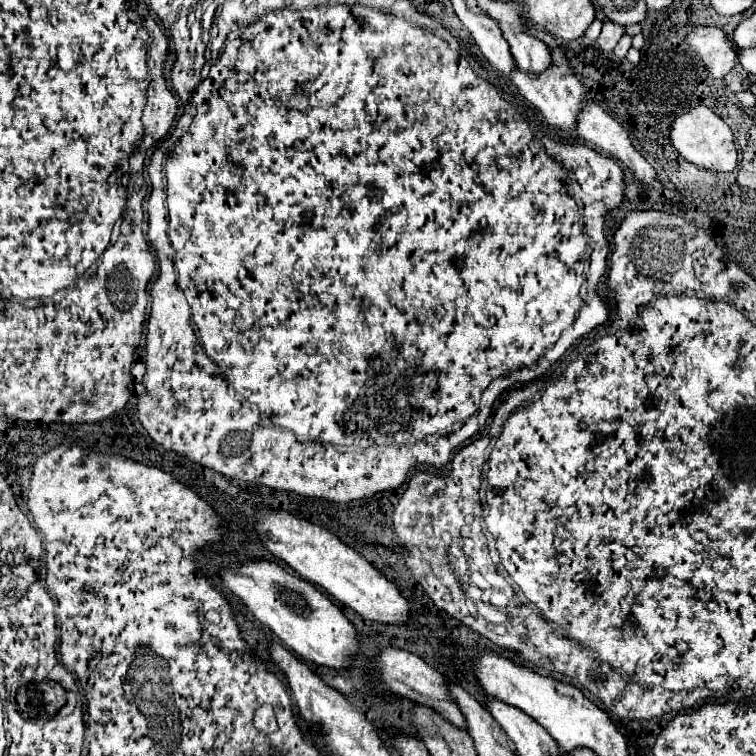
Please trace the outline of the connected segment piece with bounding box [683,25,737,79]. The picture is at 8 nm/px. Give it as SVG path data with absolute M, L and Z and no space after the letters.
M697 25L693 27L685 37L685 45L699 55L699 59L705 63L707 71L713 77L723 77L725 73L731 71L731 67L735 65L735 51L733 47L723 39L723 31L717 27L703 27Z

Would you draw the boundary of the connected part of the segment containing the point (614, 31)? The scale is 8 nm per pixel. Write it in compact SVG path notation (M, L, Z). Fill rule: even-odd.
M605 21L605 23L603 23L603 31L601 31L599 39L597 39L597 45L599 45L601 51L609 53L609 51L613 51L613 47L617 45L617 41L619 41L623 35L625 35L625 27L623 27L623 25L617 25L617 23L613 23L613 21Z

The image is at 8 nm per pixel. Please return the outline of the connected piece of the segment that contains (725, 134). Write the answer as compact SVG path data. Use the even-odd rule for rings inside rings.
M697 105L681 115L677 115L669 127L669 141L689 163L709 169L709 171L733 171L737 167L737 149L733 143L731 127L711 109Z

